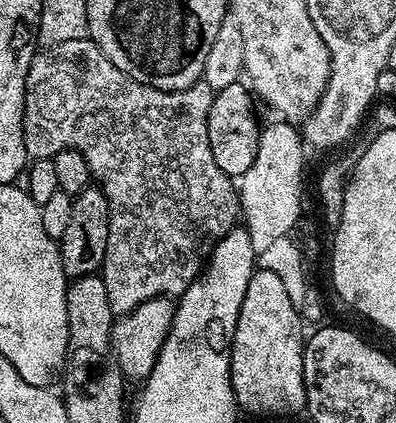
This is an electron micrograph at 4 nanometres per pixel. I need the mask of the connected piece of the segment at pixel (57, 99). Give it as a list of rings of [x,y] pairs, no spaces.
[[[73,39],[72,42],[61,43],[52,49],[44,49],[36,52],[29,67],[27,86],[25,87],[25,103],[23,104],[23,138],[25,139],[25,151],[28,158],[40,157],[53,158],[57,151],[62,149],[76,149],[85,155],[85,163],[89,163],[89,171],[92,178],[103,190],[107,206],[109,207],[109,243],[105,247],[105,259],[101,276],[105,283],[105,291],[109,295],[109,307],[112,314],[122,315],[132,313],[141,303],[145,303],[154,297],[166,297],[178,299],[203,272],[205,259],[210,257],[211,248],[216,245],[231,229],[236,228],[240,220],[240,197],[237,192],[236,182],[213,160],[213,151],[209,147],[209,107],[213,90],[201,79],[187,89],[177,91],[165,91],[157,87],[149,87],[145,83],[137,83],[125,71],[113,67],[109,59],[90,39]]]

